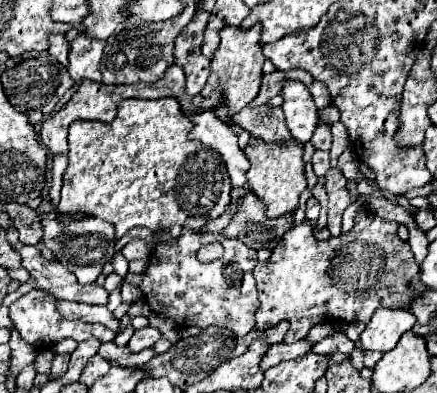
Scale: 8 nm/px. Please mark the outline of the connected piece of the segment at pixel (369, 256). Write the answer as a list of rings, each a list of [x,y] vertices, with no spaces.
[[[360,209],[354,217],[354,229],[342,233],[338,237],[330,237],[326,241],[318,241],[312,235],[312,225],[302,221],[292,227],[284,241],[272,251],[272,257],[266,263],[258,263],[254,277],[258,283],[260,309],[256,311],[256,327],[264,329],[266,323],[276,325],[280,321],[288,321],[290,329],[286,333],[286,341],[294,343],[308,335],[308,331],[324,321],[344,321],[344,323],[368,323],[376,309],[380,307],[404,307],[412,301],[412,277],[420,271],[410,251],[410,245],[400,241],[398,223],[386,221],[372,213],[370,209]]]

